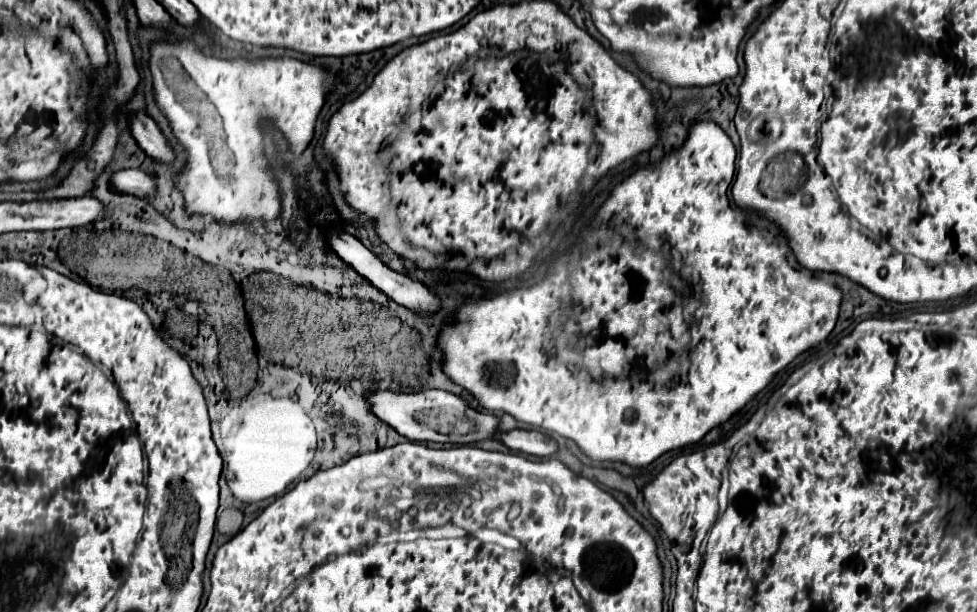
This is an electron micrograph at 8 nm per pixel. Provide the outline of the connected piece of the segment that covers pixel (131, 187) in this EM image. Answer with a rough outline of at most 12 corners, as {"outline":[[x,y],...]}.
{"outline":[[120,169],[110,175],[116,191],[136,197],[150,195],[156,185],[140,169]]}

